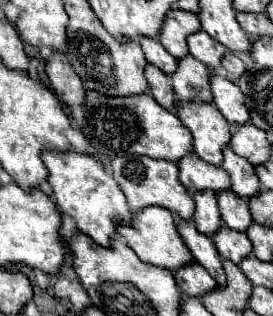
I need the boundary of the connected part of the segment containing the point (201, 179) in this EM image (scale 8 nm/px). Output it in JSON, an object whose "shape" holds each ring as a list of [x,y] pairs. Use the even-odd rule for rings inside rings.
{"shape":[[[194,152],[186,154],[176,162],[180,170],[180,182],[188,188],[190,194],[196,190],[228,190],[230,188],[230,178],[224,168],[216,168],[214,164],[208,164],[200,160]]]}

